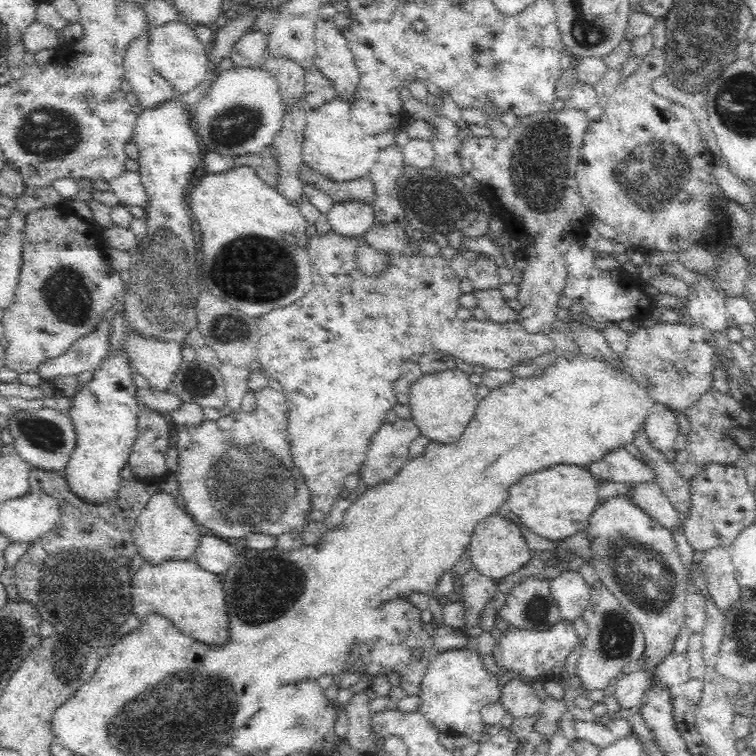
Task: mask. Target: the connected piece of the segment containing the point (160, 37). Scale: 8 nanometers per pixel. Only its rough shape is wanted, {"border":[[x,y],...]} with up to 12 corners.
{"border":[[188,21],[148,28],[148,57],[176,95],[203,82],[208,47]]}

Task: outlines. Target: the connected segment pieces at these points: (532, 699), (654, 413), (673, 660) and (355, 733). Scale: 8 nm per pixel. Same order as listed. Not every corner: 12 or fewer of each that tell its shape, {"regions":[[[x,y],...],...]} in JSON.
{"regions":[[[510,680],[501,689],[501,703],[515,718],[542,709],[526,682]],[[655,403],[643,433],[660,454],[673,449],[679,432],[676,415]],[[670,651],[650,672],[651,688],[691,679],[685,653]],[[350,695],[346,740],[359,752],[370,744],[370,699]]]}

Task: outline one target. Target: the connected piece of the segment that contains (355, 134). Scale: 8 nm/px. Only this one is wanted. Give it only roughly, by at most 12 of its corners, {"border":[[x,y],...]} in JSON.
{"border":[[336,98],[307,114],[302,164],[334,182],[368,176],[377,135]]}

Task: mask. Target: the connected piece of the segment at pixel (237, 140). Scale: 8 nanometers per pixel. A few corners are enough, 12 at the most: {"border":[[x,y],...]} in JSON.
{"border":[[266,67],[220,71],[197,102],[204,151],[272,145],[286,109]]}

